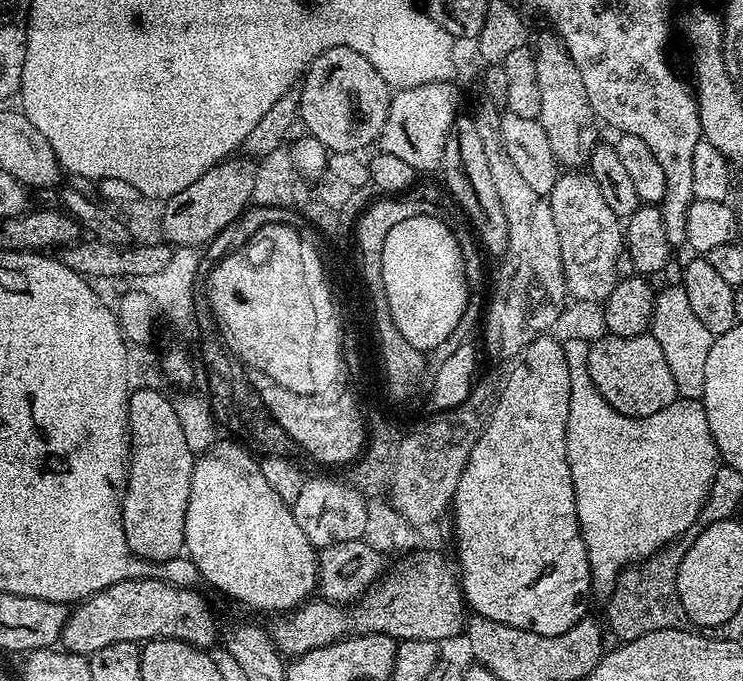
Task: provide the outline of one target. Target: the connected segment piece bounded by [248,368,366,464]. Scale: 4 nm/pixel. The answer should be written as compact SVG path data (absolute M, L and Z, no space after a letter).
M248 368L248 377L275 421L300 444L306 454L308 452L314 459L324 464L344 464L354 459L361 448L365 447L366 422L363 416L354 413L348 392L344 392L334 402L336 406L330 406L332 402L326 398L314 396L312 400L312 398L302 398L302 395L289 388L284 390L282 386L273 382L270 374L265 374L257 368Z

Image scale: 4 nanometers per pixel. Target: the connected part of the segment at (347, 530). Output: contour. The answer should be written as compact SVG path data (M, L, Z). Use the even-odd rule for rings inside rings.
M309 475L298 493L298 502L290 507L302 534L306 534L312 547L319 550L338 542L362 540L367 506L368 500L363 491L360 493L358 489L351 488L340 480L331 480L328 476Z

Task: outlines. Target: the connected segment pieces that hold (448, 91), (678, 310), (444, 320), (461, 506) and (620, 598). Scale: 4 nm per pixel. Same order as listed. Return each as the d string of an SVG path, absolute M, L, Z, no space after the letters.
M443 80L413 88L401 88L393 95L386 122L380 131L379 151L394 154L414 166L417 173L432 172L441 167L444 147L452 123L456 121L460 96L455 83Z
M682 284L670 286L655 295L650 334L662 347L666 362L674 377L677 395L683 400L703 399L705 392L706 361L714 339L691 309L690 298Z
M418 214L398 222L386 234L380 251L382 282L389 302L389 312L402 338L419 345L420 336L446 337L459 319L466 315L470 285L464 277L464 259L456 233L439 215Z
M545 334L530 341L524 349L522 370L513 372L510 379L503 385L491 415L484 425L484 431L477 438L476 445L470 450L468 464L457 484L450 507L450 519L456 523L456 556L460 559L459 582L464 594L467 607L477 616L485 616L499 624L514 626L518 630L526 630L543 636L566 634L578 623L585 619L584 595L589 595L592 587L592 567L588 561L586 542L580 533L580 519L576 513L574 498L574 482L568 465L566 454L566 434L568 433L568 415L570 414L570 366L566 366L564 345L554 335Z
M658 554L628 565L616 579L616 589L607 597L608 624L621 641L637 640L654 630L684 628L686 624L682 602L679 601L676 579L679 559Z

